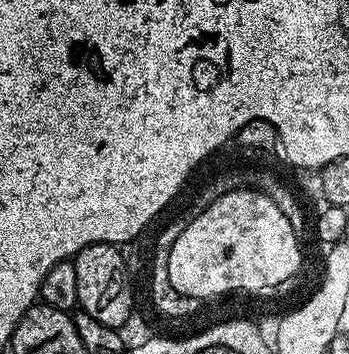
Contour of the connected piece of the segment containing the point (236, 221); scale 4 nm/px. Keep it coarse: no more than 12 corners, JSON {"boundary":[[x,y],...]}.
{"boundary":[[234,189],[178,235],[166,279],[190,298],[299,274],[297,229]]}

